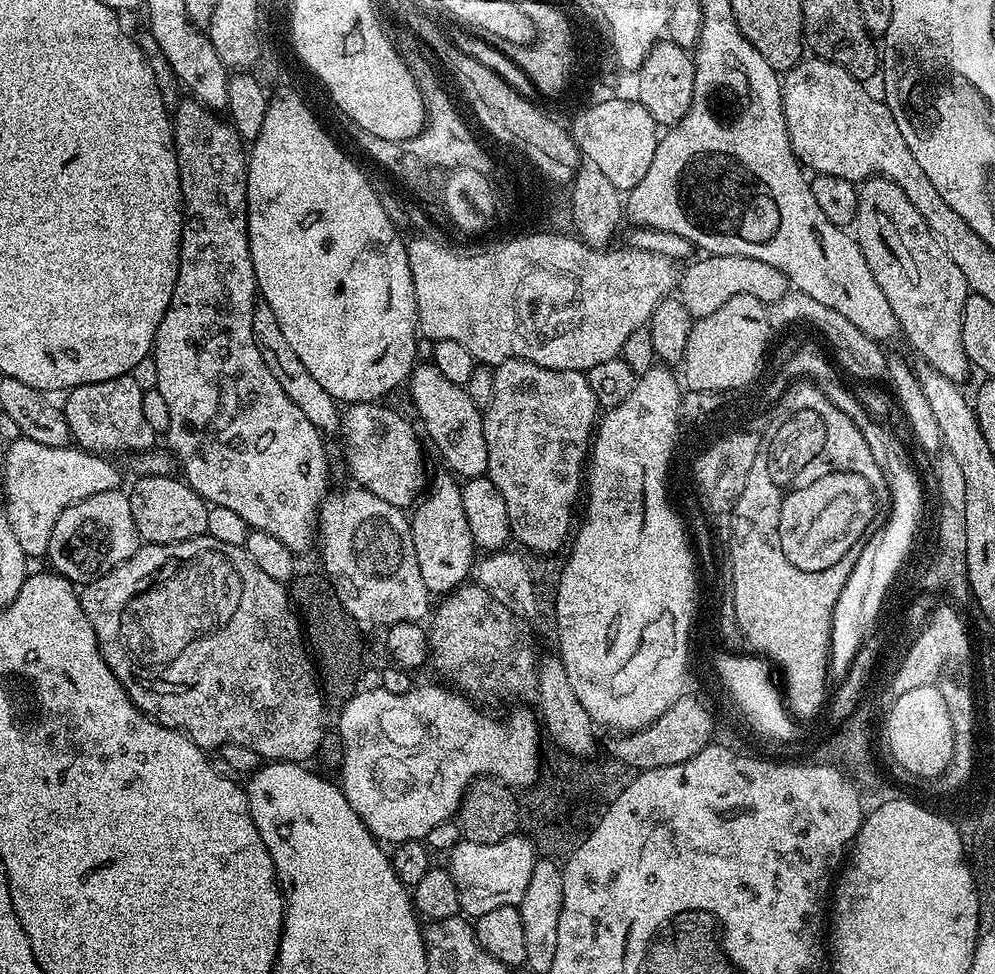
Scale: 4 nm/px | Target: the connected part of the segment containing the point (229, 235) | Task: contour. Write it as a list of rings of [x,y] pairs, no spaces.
[[[191,98],[181,99],[180,104],[177,105],[172,116],[172,133],[176,139],[176,157],[180,171],[180,198],[184,210],[184,229],[180,235],[180,265],[174,294],[170,298],[170,306],[166,306],[166,314],[162,314],[162,322],[158,326],[158,334],[152,343],[150,353],[154,366],[158,366],[158,386],[156,388],[162,394],[162,398],[166,398],[166,407],[170,410],[170,426],[166,433],[169,444],[167,447],[178,461],[178,468],[184,471],[181,472],[183,479],[187,480],[189,486],[203,500],[207,500],[209,505],[217,504],[226,506],[229,510],[235,510],[248,524],[249,529],[274,534],[274,538],[281,539],[283,543],[311,542],[315,545],[318,540],[317,524],[320,503],[324,501],[324,497],[330,491],[328,452],[324,449],[326,440],[279,386],[255,344],[252,329],[254,310],[258,303],[258,289],[248,241],[248,157],[245,141],[240,139],[240,135],[232,129],[231,123],[223,115],[217,114],[213,109],[202,106]]]

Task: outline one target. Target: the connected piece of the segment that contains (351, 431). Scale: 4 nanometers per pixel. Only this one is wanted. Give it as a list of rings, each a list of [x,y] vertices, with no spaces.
[[[372,401],[370,403],[356,403],[349,405],[342,414],[341,417],[341,433],[344,434],[346,440],[346,456],[348,458],[348,468],[355,480],[353,480],[359,487],[367,489],[368,492],[374,494],[378,498],[382,498],[384,502],[390,502],[391,505],[396,507],[408,508],[411,507],[420,496],[420,491],[426,482],[426,476],[424,480],[424,454],[422,452],[422,446],[418,440],[420,439],[419,433],[415,432],[413,426],[396,411],[386,407],[386,404]]]

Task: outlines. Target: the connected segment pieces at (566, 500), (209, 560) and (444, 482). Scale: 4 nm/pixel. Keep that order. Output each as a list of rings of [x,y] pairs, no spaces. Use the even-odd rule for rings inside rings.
[[[507,360],[494,368],[494,398],[490,398],[490,406],[483,409],[484,414],[484,437],[486,438],[486,454],[488,455],[489,480],[498,486],[498,494],[506,498],[506,514],[510,514],[510,526],[512,527],[511,539],[521,544],[521,549],[529,548],[532,552],[541,552],[548,556],[556,552],[569,539],[573,531],[572,511],[576,508],[576,499],[582,496],[582,477],[586,472],[586,457],[590,452],[590,441],[593,439],[594,429],[598,424],[598,405],[594,398],[594,390],[590,390],[590,382],[587,375],[574,370],[550,370],[546,366],[538,366],[529,360]]]
[[[207,534],[173,544],[141,543],[137,552],[130,558],[126,558],[126,562],[102,574],[102,578],[83,585],[78,595],[86,618],[90,618],[90,626],[94,626],[100,653],[108,661],[108,667],[120,680],[122,687],[128,691],[128,696],[134,702],[134,706],[138,706],[152,720],[156,720],[167,728],[183,732],[197,746],[205,750],[219,750],[225,744],[250,746],[250,750],[254,750],[268,762],[289,764],[308,762],[308,759],[319,750],[320,743],[324,740],[324,703],[326,700],[322,695],[321,685],[318,683],[318,673],[303,652],[301,640],[297,636],[296,624],[289,615],[289,589],[283,584],[274,582],[270,574],[258,570],[254,558],[250,558],[250,554],[243,547],[218,542],[218,538],[210,538]]]
[[[440,470],[433,480],[431,477],[422,499],[415,505],[416,513],[410,516],[418,570],[422,570],[422,582],[426,582],[432,594],[451,593],[463,585],[469,579],[467,576],[473,571],[478,556],[476,543],[470,534],[470,522],[466,522],[466,510],[462,510],[460,489],[461,485],[453,473]]]

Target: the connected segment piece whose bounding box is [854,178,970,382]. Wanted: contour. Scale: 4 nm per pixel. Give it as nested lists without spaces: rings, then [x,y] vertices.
[[[883,178],[865,180],[859,185],[860,201],[856,211],[854,235],[874,274],[874,282],[882,286],[890,310],[900,323],[900,332],[908,335],[916,352],[938,374],[955,382],[963,382],[970,365],[962,346],[962,314],[970,289],[954,258],[938,242],[938,238],[922,222],[910,198],[894,182]]]

